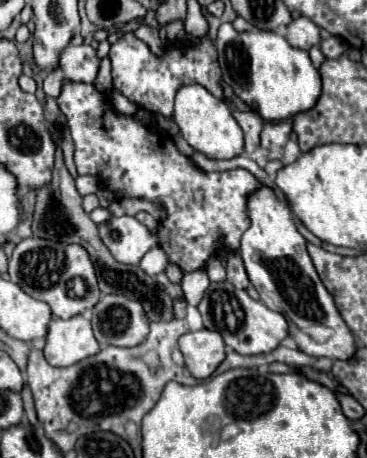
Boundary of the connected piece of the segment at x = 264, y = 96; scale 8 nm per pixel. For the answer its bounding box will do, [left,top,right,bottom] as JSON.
[216,23,322,121]

